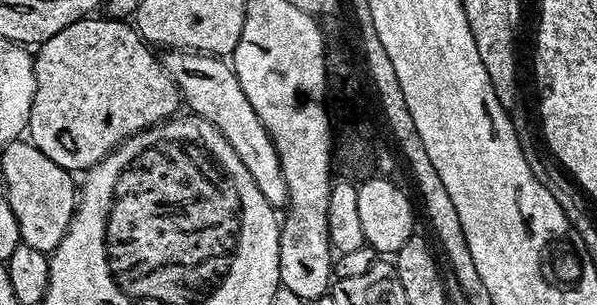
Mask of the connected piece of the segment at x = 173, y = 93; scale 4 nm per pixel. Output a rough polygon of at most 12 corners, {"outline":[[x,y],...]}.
{"outline":[[76,20],[33,56],[27,136],[71,174],[178,115],[132,23]]}

